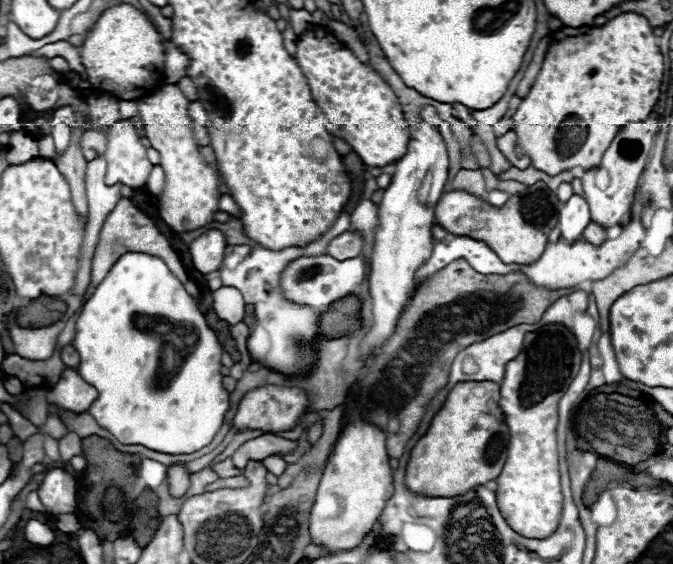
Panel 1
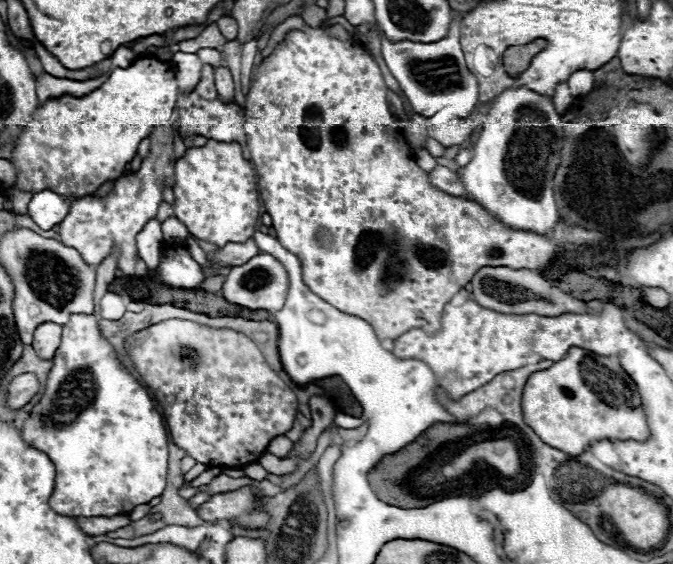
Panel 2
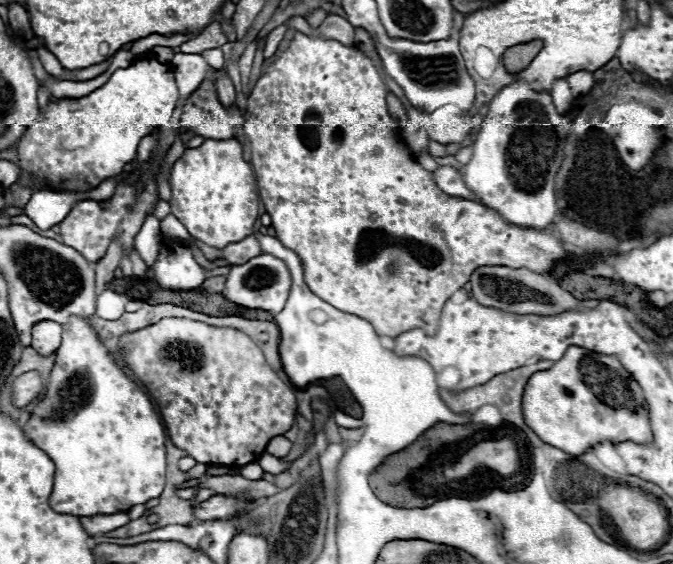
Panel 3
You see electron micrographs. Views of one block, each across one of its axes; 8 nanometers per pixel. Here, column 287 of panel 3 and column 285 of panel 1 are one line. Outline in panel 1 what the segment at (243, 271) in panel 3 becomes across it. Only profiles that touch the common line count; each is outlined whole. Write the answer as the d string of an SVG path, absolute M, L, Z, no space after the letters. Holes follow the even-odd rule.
M302 256L292 260L280 276L280 290L286 300L292 304L306 304L314 310L328 306L330 302L340 300L346 294L352 294L358 284L366 278L366 264L360 256L350 260L336 260L332 256Z

